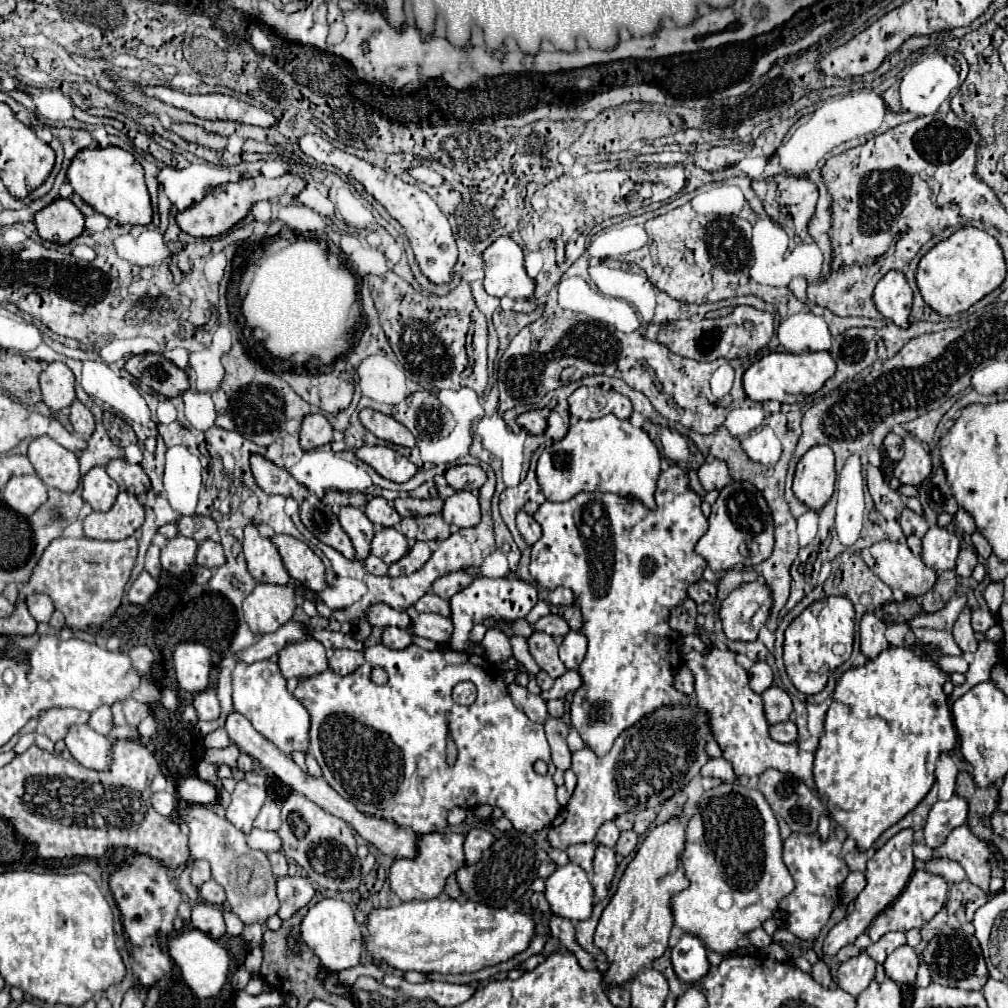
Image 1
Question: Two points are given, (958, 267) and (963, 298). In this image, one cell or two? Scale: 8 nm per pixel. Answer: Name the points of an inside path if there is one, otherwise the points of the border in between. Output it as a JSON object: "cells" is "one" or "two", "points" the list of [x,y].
{"cells":"one","points":[[959,292]]}

